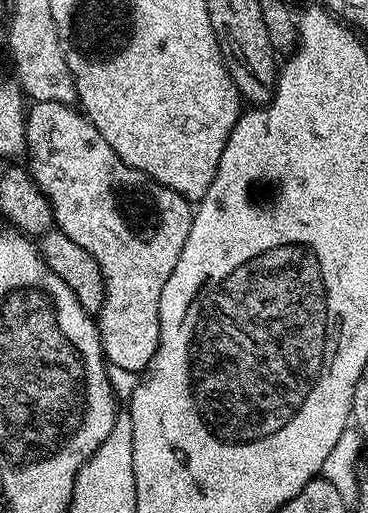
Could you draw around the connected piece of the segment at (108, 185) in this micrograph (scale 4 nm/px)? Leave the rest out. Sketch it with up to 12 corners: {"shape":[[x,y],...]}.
{"shape":[[31,103],[25,159],[101,269],[103,358],[142,373],[191,228],[82,110]]}

